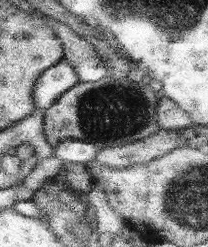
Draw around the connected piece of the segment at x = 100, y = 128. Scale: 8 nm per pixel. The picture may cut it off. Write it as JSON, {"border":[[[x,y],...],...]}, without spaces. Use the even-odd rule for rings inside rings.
{"border":[[[108,76],[96,82],[81,82],[62,95],[56,104],[46,109],[45,134],[57,147],[63,139],[80,139],[100,149],[124,146],[152,136],[160,129],[157,106],[162,95],[152,90],[147,79],[132,82]]]}

